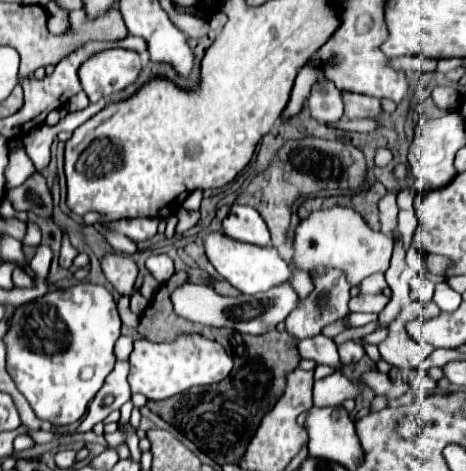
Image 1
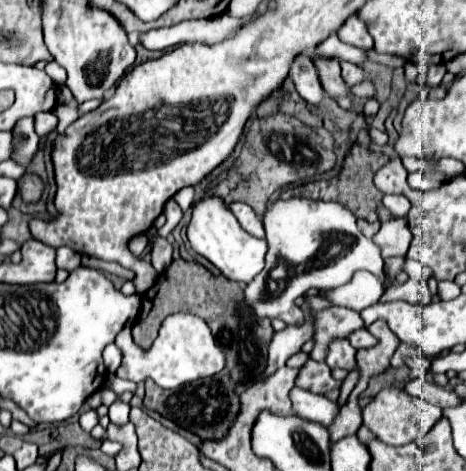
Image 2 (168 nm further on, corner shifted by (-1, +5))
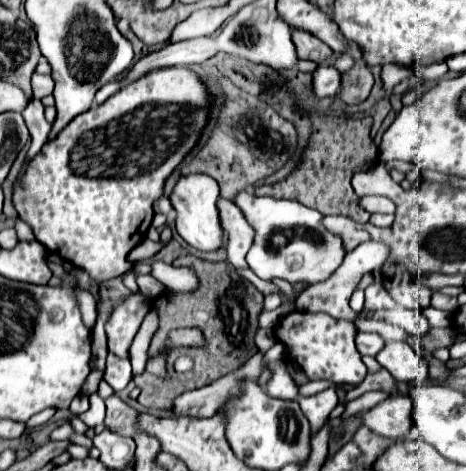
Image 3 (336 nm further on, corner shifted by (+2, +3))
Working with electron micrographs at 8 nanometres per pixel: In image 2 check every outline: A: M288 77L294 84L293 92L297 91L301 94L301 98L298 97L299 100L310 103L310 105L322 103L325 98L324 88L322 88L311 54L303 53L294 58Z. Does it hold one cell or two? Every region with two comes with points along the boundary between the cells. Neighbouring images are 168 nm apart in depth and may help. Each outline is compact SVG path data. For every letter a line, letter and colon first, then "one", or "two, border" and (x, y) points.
A: one

